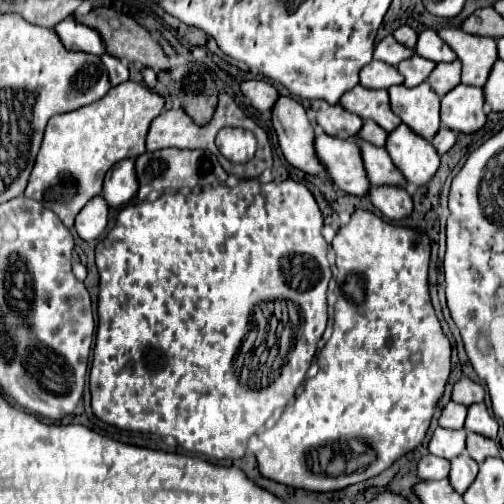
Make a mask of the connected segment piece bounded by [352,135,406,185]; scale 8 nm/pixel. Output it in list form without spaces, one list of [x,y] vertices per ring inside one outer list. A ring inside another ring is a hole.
[[[354,135],[352,139],[356,141],[356,145],[362,153],[366,177],[372,185],[380,185],[380,183],[402,183],[402,185],[406,185],[402,173],[396,169],[396,165],[392,163],[392,159],[384,147],[372,147],[372,143],[364,143],[364,139],[360,139],[358,135]]]

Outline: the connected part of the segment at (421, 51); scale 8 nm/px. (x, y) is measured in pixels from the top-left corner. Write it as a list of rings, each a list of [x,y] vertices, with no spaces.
[[[426,29],[418,35],[418,43],[416,43],[416,53],[424,59],[430,59],[434,63],[448,63],[456,59],[456,53],[438,37],[436,31]]]

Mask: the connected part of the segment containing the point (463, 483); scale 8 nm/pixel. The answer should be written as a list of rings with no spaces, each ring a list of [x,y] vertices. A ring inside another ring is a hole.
[[[464,453],[450,461],[448,481],[452,483],[452,489],[462,495],[470,487],[470,483],[476,479],[476,473],[478,473],[478,463],[472,461],[472,457]]]

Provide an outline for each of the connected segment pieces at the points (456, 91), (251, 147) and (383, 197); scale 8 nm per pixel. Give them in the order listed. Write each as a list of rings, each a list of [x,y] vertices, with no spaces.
[[[460,83],[442,97],[442,125],[452,131],[474,133],[486,123],[482,105],[482,89]]]
[[[226,127],[218,133],[216,145],[220,151],[228,151],[228,153],[254,153],[256,151],[256,137],[250,131]]]
[[[380,185],[370,187],[368,199],[388,219],[404,219],[412,211],[412,199],[402,185]]]

